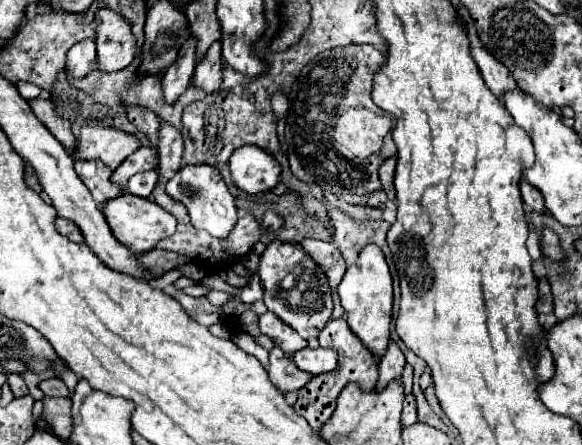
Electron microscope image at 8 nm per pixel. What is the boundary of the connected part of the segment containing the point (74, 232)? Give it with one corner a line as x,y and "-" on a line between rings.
58,218
56,226
58,226
58,232
64,234
64,236
68,236
70,240
74,240
74,242
84,242
84,236
82,236
80,228
78,228
74,222
64,220
64,218

